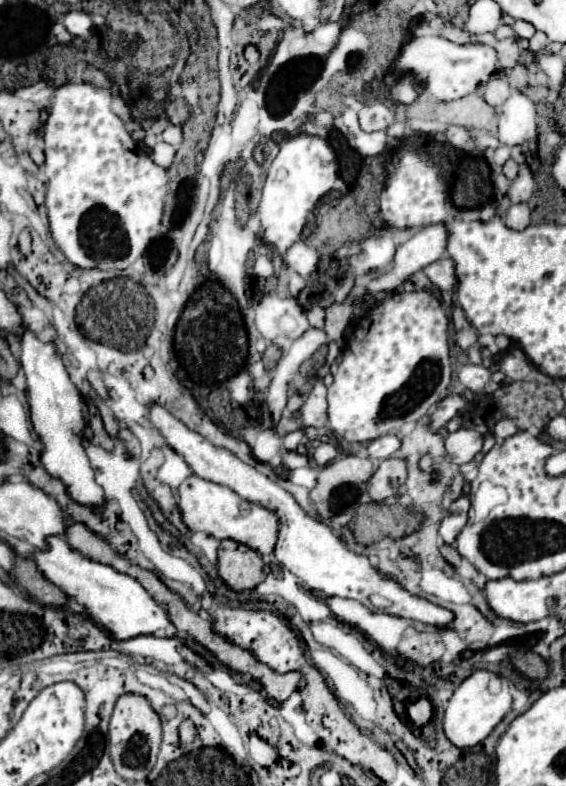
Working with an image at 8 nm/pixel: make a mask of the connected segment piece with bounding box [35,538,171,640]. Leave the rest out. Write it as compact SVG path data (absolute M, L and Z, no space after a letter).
M49 538L47 542L49 550L35 552L35 562L39 570L69 598L75 598L79 604L83 604L85 614L93 622L109 630L113 638L129 640L141 634L155 634L157 630L165 630L171 624L167 608L163 604L157 604L135 578L117 572L107 564L93 562L79 550L73 550L65 538Z

